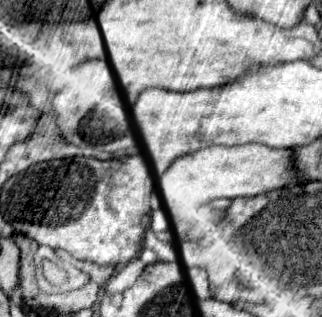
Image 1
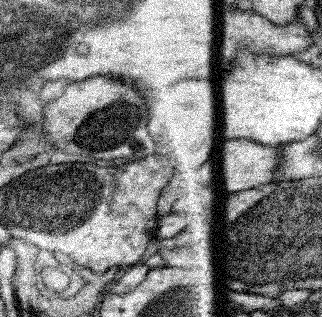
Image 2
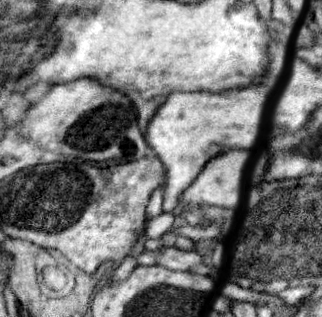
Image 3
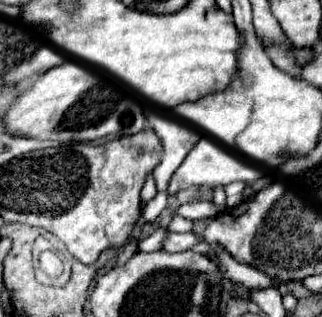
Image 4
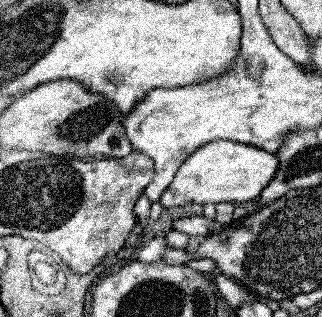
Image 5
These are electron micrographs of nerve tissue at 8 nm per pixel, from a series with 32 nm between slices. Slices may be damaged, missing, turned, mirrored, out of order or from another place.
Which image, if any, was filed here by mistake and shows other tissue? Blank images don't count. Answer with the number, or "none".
none

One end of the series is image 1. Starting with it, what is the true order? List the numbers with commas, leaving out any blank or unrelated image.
1, 2, 3, 4, 5

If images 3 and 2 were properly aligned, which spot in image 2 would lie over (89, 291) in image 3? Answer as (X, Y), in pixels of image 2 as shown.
(98, 294)

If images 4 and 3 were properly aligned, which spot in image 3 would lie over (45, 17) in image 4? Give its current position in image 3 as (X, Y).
(59, 2)

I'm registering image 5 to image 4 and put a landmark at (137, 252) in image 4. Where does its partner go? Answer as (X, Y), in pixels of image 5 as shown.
(132, 262)

